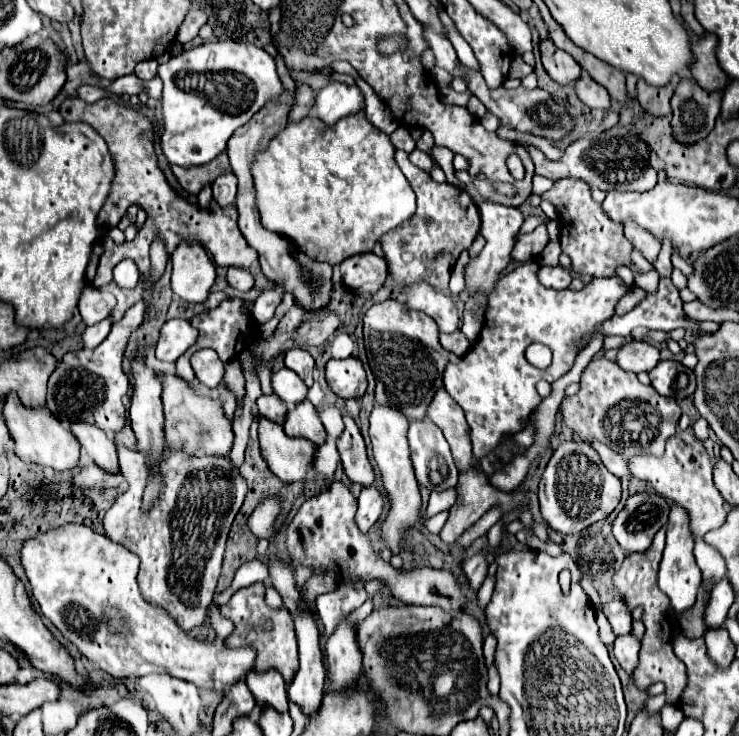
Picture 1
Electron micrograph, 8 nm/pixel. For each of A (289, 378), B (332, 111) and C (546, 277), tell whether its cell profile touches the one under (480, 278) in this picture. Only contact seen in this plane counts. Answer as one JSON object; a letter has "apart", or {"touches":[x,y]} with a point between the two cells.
{"A":"apart","B":"apart","C":"apart"}

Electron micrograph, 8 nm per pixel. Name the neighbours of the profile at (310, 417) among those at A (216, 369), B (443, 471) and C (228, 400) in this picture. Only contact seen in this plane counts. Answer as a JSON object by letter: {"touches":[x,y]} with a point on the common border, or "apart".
{"A":"apart","B":"apart","C":"apart"}

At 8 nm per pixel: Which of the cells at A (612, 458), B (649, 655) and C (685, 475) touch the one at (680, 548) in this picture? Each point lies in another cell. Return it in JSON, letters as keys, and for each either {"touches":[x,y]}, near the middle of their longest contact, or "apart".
{"A":"apart","B":{"touches":[658,570]},"C":{"touches":[688,517]}}

